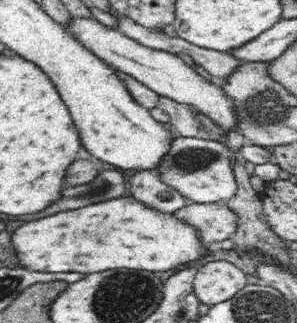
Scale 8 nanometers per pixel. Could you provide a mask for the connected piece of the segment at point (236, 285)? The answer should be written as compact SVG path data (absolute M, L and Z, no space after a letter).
M212 261L197 269L193 290L208 307L233 298L246 287L246 274L228 261Z

